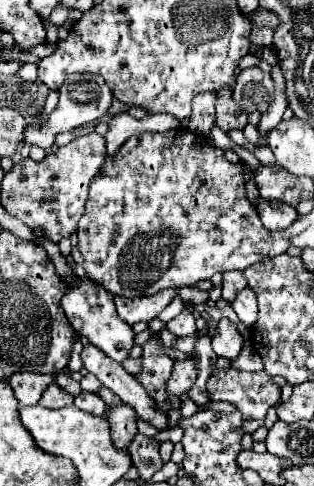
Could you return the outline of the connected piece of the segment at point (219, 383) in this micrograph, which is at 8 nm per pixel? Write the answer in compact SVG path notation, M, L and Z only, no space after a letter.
M237 368L213 370L213 374L207 382L207 390L209 390L211 400L227 400L241 410L243 430L249 432L249 434L253 434L259 426L263 426L269 406L281 402L279 400L281 388L271 380L271 376L265 370L261 370L261 372L243 372L243 370L237 370Z

